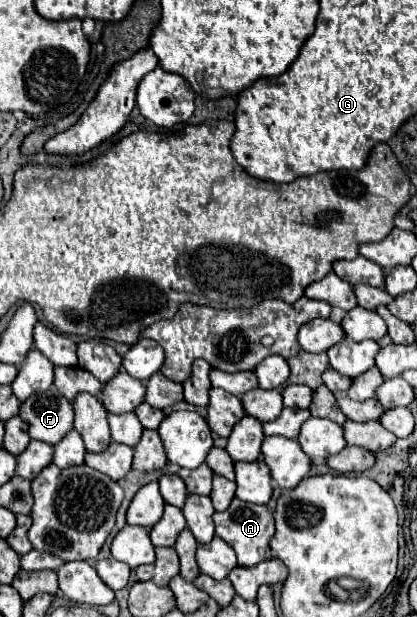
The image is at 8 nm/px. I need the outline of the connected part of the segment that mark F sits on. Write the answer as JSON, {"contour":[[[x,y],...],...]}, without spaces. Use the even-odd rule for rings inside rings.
{"contour":[[[55,388],[47,392],[35,392],[21,404],[19,418],[27,424],[29,436],[47,444],[59,444],[67,432],[73,430],[73,406],[65,396],[59,396]]]}

